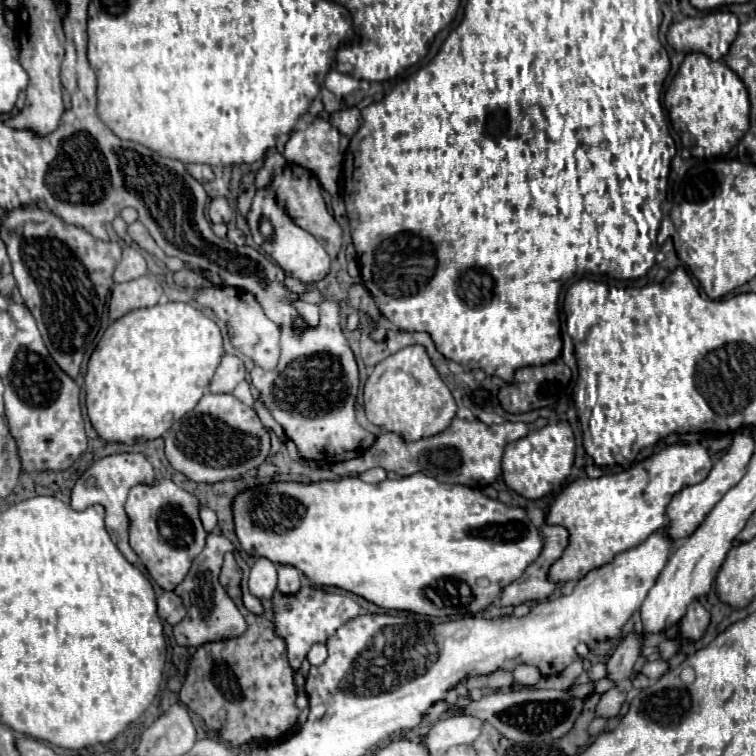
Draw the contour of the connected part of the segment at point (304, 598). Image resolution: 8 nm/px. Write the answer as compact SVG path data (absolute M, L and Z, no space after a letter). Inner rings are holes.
M302 587L300 593L292 597L284 597L282 593L276 591L272 603L276 617L276 633L280 633L280 637L286 639L288 661L294 671L300 669L302 661L306 659L306 653L314 643L326 643L326 639L334 635L338 627L342 627L348 619L354 619L362 613L360 605L354 599L338 593L326 593L316 587Z

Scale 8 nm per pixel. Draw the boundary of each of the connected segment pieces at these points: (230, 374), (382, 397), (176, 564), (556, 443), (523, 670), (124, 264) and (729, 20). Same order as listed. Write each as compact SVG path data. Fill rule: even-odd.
M224 355L210 381L210 391L212 393L232 393L234 387L244 377L246 377L246 367L242 359L236 355Z
M410 345L400 349L398 353L386 357L384 361L380 361L374 367L374 373L368 377L366 385L364 385L364 409L366 409L366 417L370 423L388 429L392 433L402 435L406 441L418 441L424 437L432 437L442 433L454 419L456 415L456 401L450 393L450 389L446 387L446 383L440 379L438 371L434 369L426 349L422 345Z
M162 479L154 487L136 485L128 493L126 513L130 517L130 545L146 565L150 577L166 591L186 577L194 557L204 549L206 531L198 519L200 503L194 495Z
M566 421L546 425L526 437L512 441L504 449L502 477L506 485L526 499L540 499L548 493L560 491L564 479L570 475L574 465L574 433Z
M522 665L522 667L516 667L514 671L512 671L512 675L514 675L514 681L516 683L520 683L520 685L526 685L526 687L532 687L532 685L536 685L538 681L540 681L540 671L536 669L536 667L530 667L530 665Z
M124 247L124 259L118 263L114 271L114 281L116 283L132 281L136 277L142 277L144 273L146 273L146 261L140 255L140 251L136 251L134 247Z
M714 11L672 23L666 41L682 53L700 51L710 59L722 59L738 33L738 17L730 11Z

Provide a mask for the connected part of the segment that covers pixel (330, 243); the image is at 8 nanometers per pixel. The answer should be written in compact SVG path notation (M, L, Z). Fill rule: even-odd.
M288 163L284 167L284 171L278 177L274 177L274 181L272 181L270 187L276 191L278 201L288 211L288 215L296 221L296 225L300 225L302 229L306 229L308 233L312 233L320 243L324 243L324 249L328 251L328 255L336 257L338 251L340 251L340 247L342 247L342 227L328 213L326 203L322 199L322 191L320 191L318 179L308 169L304 169L300 165Z

